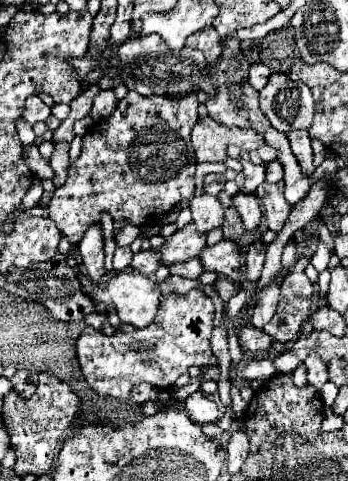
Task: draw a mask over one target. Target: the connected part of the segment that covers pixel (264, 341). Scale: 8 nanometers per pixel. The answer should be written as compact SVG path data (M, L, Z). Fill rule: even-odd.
M244 327L238 331L238 343L242 347L242 351L266 351L270 349L270 343L272 343L272 337L266 335L264 331L258 331L254 327Z

